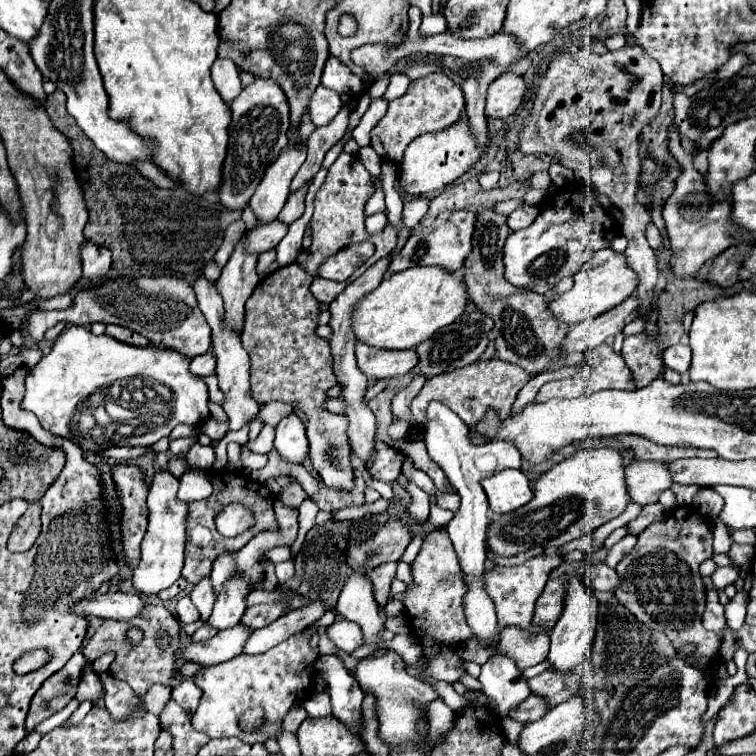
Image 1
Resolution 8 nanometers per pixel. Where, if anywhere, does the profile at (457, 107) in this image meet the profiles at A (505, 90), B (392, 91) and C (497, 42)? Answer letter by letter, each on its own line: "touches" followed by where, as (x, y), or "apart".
A: apart
B: touches (403, 93)
C: touches (451, 80)

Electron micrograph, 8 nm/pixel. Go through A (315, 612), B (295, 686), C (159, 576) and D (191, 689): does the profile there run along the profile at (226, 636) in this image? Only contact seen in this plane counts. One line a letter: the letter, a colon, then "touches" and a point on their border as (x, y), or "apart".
A: touches (244, 642)
B: touches (221, 662)
C: apart
D: apart

